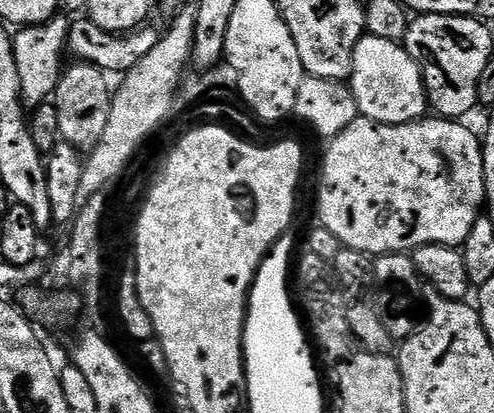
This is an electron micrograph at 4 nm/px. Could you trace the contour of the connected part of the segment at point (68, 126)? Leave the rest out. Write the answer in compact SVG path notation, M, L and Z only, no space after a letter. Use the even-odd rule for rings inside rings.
M85 62L73 63L72 67L69 65L63 71L61 81L52 97L52 102L57 106L57 122L60 125L59 139L72 145L77 151L91 151L98 144L106 129L113 97L112 86L109 86L108 80L107 73L103 72L101 68Z

